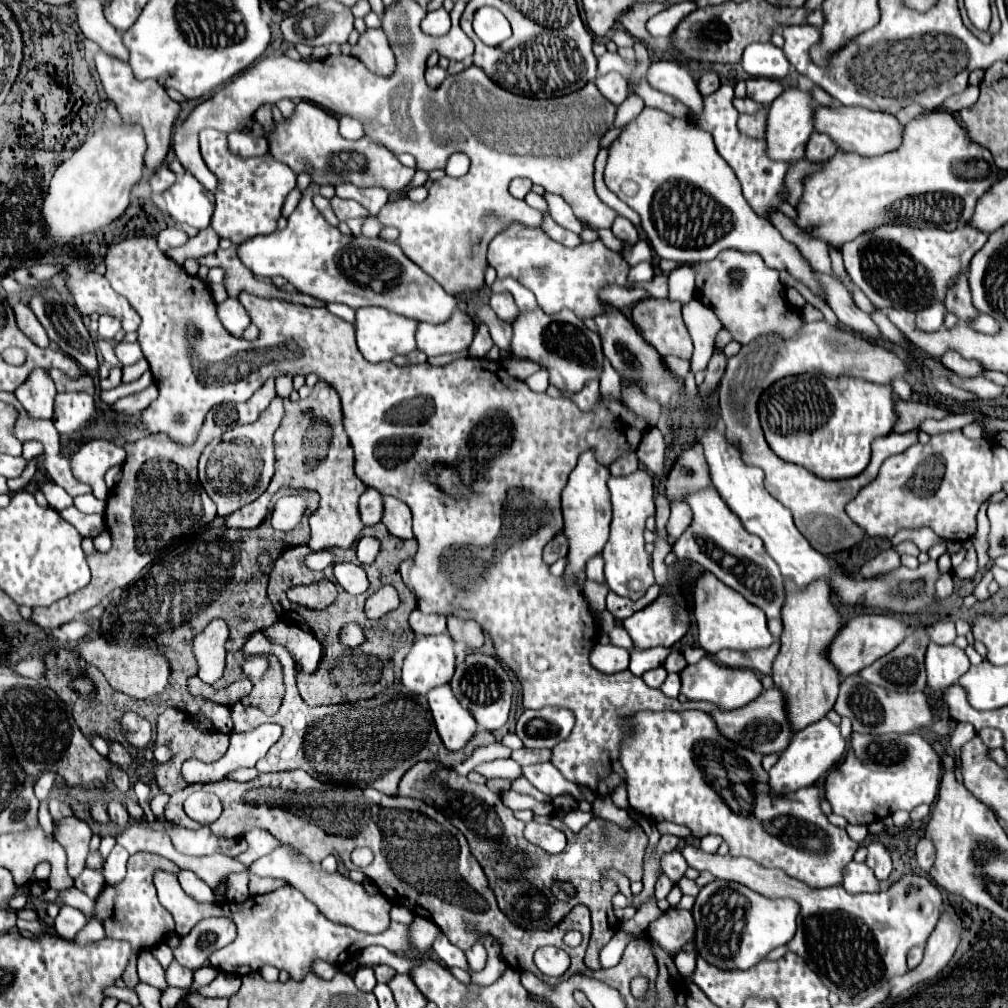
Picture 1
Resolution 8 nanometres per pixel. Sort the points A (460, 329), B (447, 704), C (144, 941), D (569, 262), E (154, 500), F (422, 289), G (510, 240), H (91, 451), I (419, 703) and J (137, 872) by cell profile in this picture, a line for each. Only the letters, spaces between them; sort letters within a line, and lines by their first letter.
A
B
C J
D G
E
F
H
I

